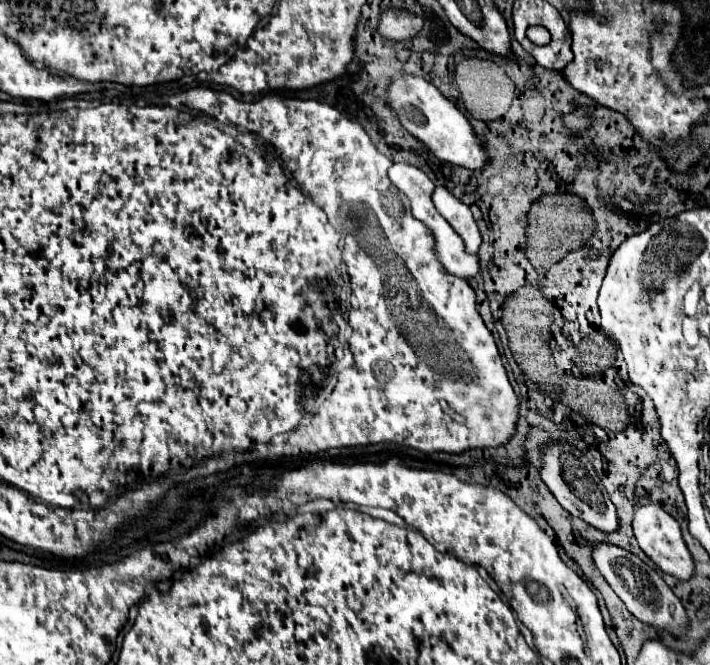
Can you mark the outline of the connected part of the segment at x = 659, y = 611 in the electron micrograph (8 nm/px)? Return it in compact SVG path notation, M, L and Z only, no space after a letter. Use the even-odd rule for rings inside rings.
M597 543L593 545L593 563L597 565L599 573L605 577L609 587L617 593L617 597L625 603L625 607L643 623L653 625L657 629L669 631L673 637L679 637L687 629L687 615L681 605L681 601L675 597L675 593L667 587L667 583L661 579L661 575L645 565L637 555L613 545L613 543Z

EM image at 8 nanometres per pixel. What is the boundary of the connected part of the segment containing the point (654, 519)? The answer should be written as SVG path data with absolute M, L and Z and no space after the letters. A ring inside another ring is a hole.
M651 503L651 505L637 507L635 517L633 517L633 533L635 533L639 547L663 573L669 573L677 579L689 579L693 575L693 559L681 537L679 523L667 511L663 511L661 505Z

